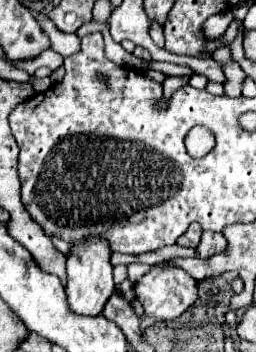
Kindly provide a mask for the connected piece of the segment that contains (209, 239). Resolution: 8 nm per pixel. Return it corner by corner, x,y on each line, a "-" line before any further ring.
204,230
202,240
200,240
198,248
196,248
196,256
198,256
200,260
208,260
208,258
212,258
212,256
224,252
226,246
228,246
228,242
226,242
226,238
224,238
222,234

